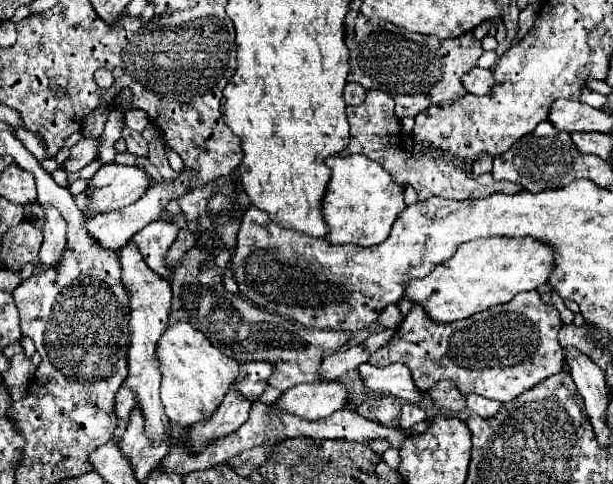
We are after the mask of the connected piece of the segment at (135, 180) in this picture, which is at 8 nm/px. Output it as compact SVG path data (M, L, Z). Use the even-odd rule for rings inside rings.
M107 163L91 179L89 205L95 213L107 213L135 203L149 189L147 171L135 165Z

